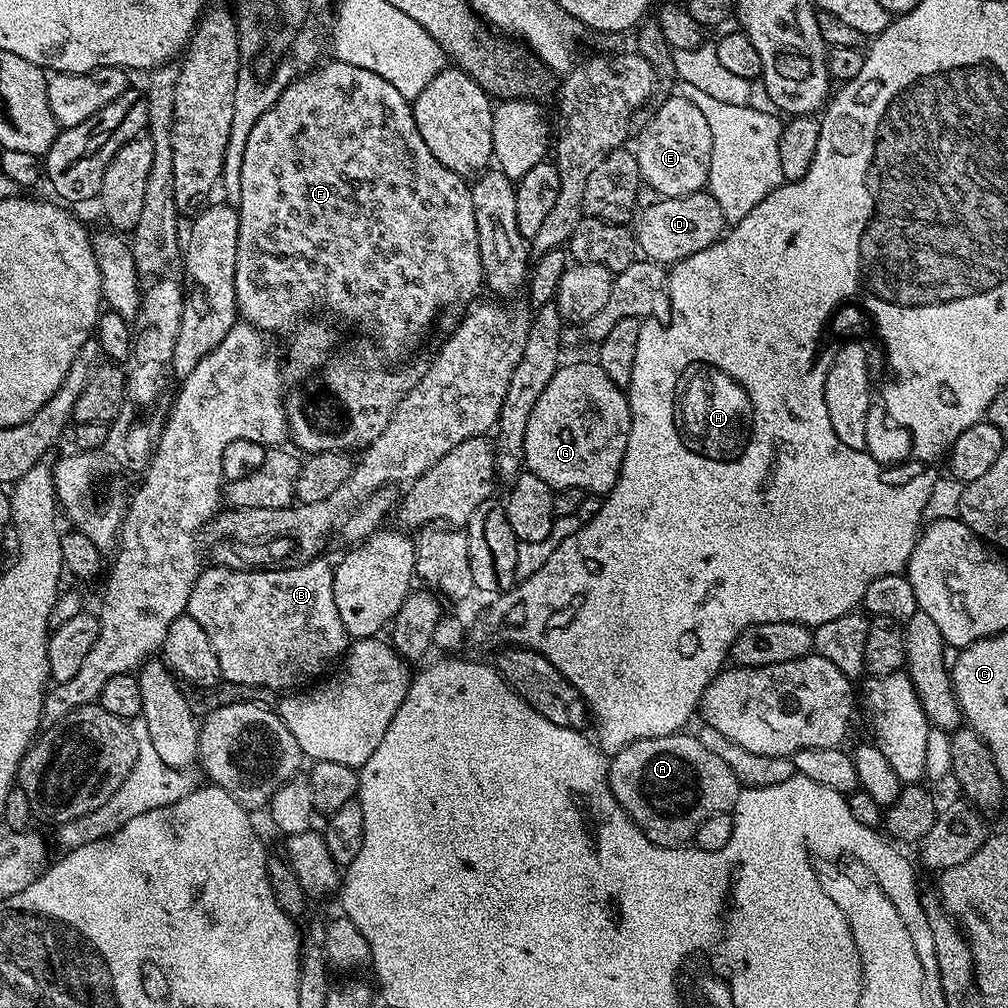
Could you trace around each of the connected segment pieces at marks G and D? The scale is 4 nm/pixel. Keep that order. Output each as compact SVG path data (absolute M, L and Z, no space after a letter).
M599 363L567 364L557 368L554 378L550 378L546 390L542 390L542 398L538 398L538 402L534 402L534 410L530 410L530 422L526 422L526 438L524 439L524 462L527 471L532 472L538 478L542 478L542 482L546 482L553 490L582 488L588 494L607 494L616 485L616 479L622 466L622 458L626 454L626 442L630 442L632 419L630 418L628 398L625 389L619 388L614 382L610 382L610 378L606 378L606 374L600 369Z
M707 191L654 200L644 213L639 213L640 225L635 225L634 235L639 251L657 264L671 266L679 260L690 258L690 254L698 254L698 250L706 250L706 246L721 239L726 231L722 206L718 206L718 202L714 202L714 198Z

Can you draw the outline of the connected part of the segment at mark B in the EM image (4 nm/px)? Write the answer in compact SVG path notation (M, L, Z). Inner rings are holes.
M312 558L309 564L300 564L297 568L256 568L253 567L251 570L248 568L221 568L219 566L208 566L201 571L200 576L194 582L194 590L190 590L190 602L188 603L188 611L187 615L192 616L194 618L194 622L198 622L198 626L202 626L202 630L206 630L206 638L210 638L210 646L214 646L214 654L218 654L218 666L220 667L221 677L229 684L245 684L246 686L262 686L263 688L270 688L273 690L279 690L279 688L284 688L280 690L292 690L297 686L307 685L309 682L315 681L323 668L331 669L333 665L337 663L343 657L349 643L350 637L348 631L344 628L344 620L338 614L338 606L336 605L336 595L334 594L334 568L330 563L327 564L324 560L316 560L320 558Z

